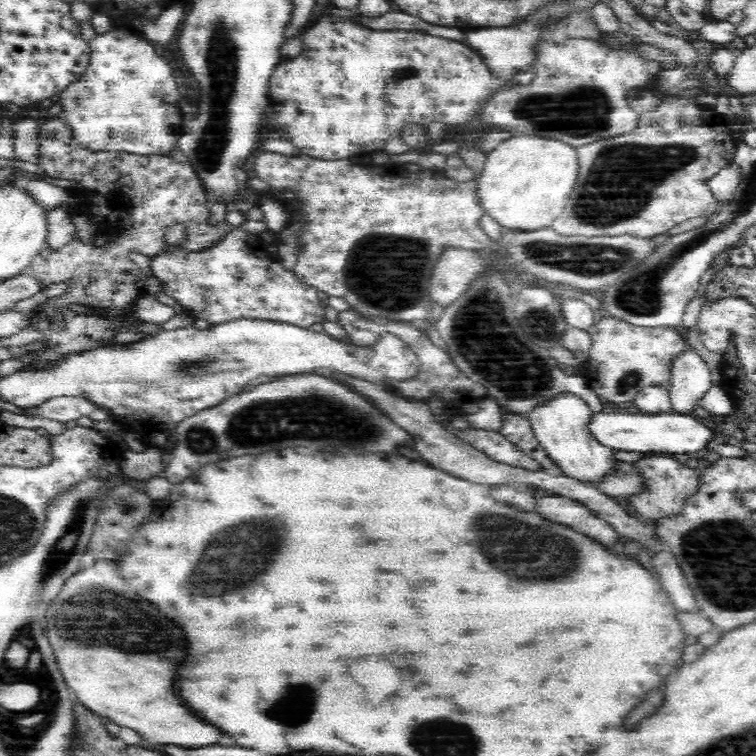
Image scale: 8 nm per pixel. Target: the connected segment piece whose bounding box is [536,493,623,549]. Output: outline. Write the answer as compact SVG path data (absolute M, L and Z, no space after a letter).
M537 494L536 512L548 520L568 524L570 528L592 536L592 540L600 540L602 548L611 549L618 540L623 540L612 525L592 514L574 499Z

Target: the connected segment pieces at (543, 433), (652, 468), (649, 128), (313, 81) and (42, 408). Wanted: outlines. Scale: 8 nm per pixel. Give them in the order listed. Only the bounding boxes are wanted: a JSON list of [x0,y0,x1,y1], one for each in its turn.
[[527,394,619,481],[628,454,701,521],[550,99,737,238],[269,16,496,161],[26,396,110,424]]

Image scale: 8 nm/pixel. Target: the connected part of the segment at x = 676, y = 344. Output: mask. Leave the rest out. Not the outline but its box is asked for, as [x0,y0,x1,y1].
[584,318,690,405]

